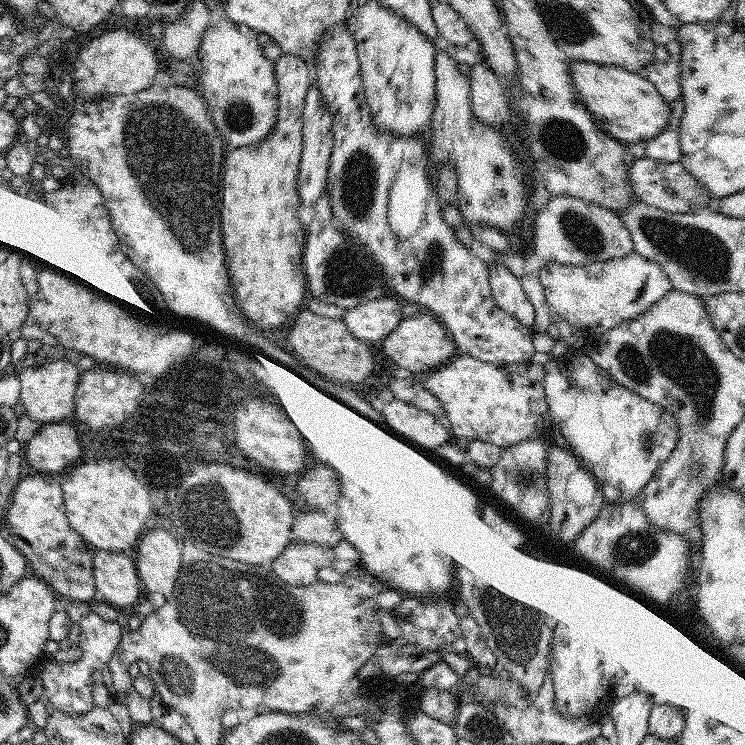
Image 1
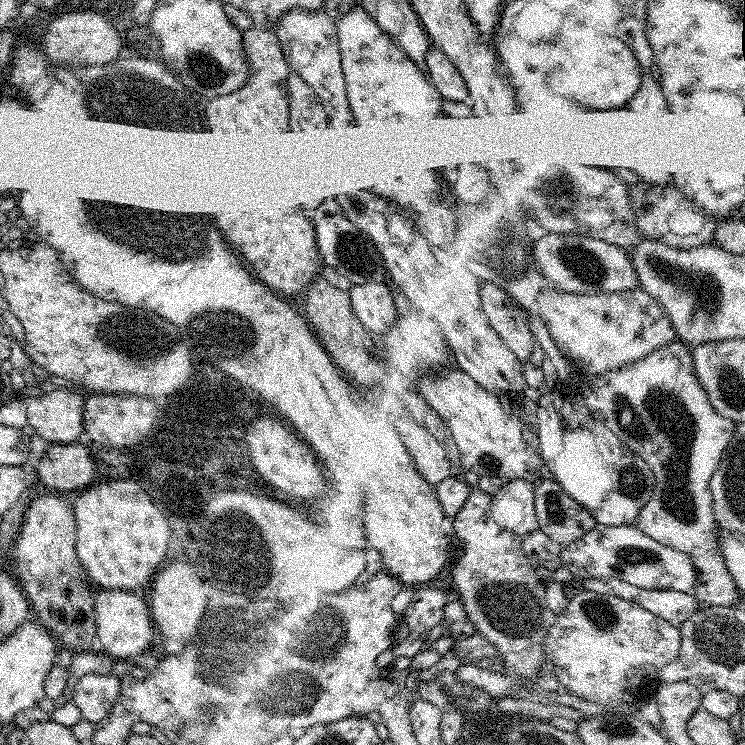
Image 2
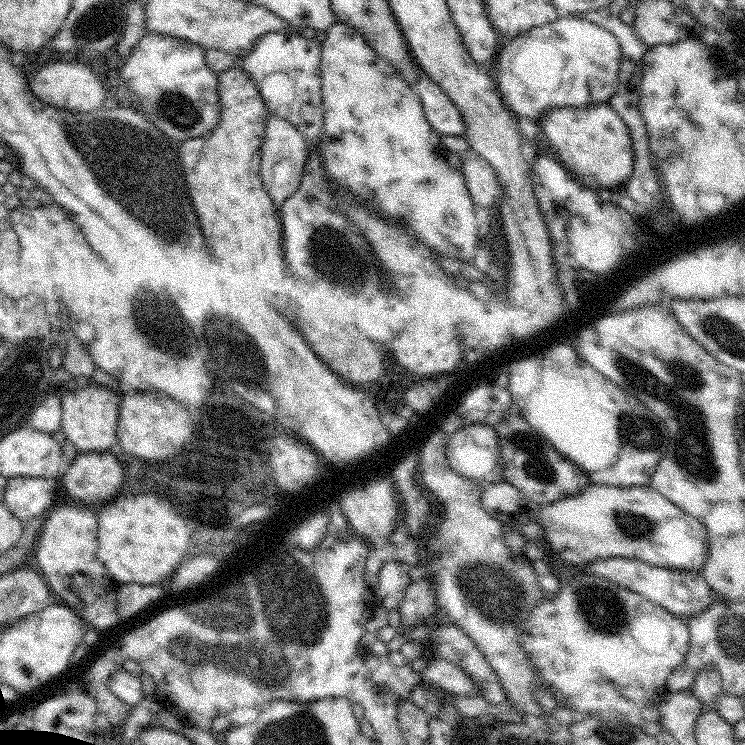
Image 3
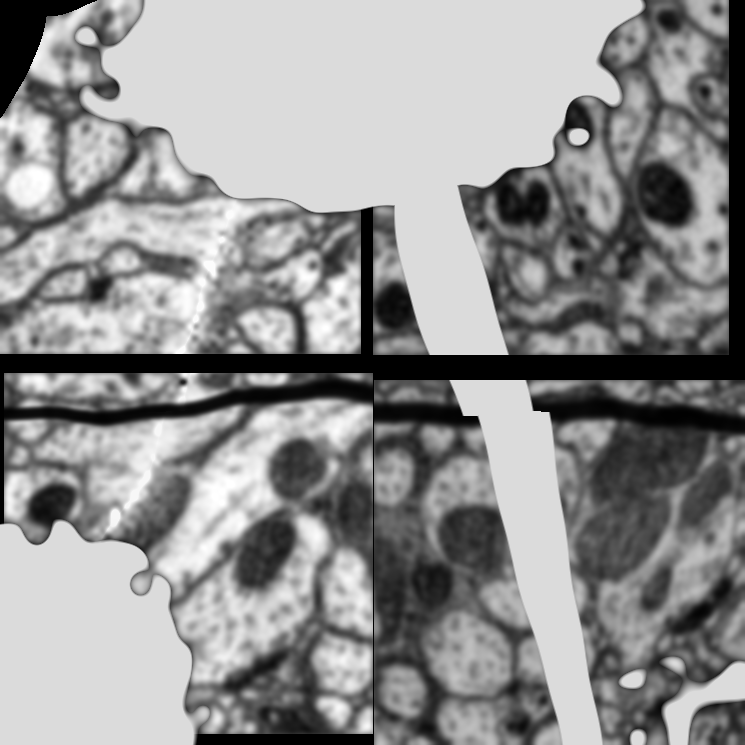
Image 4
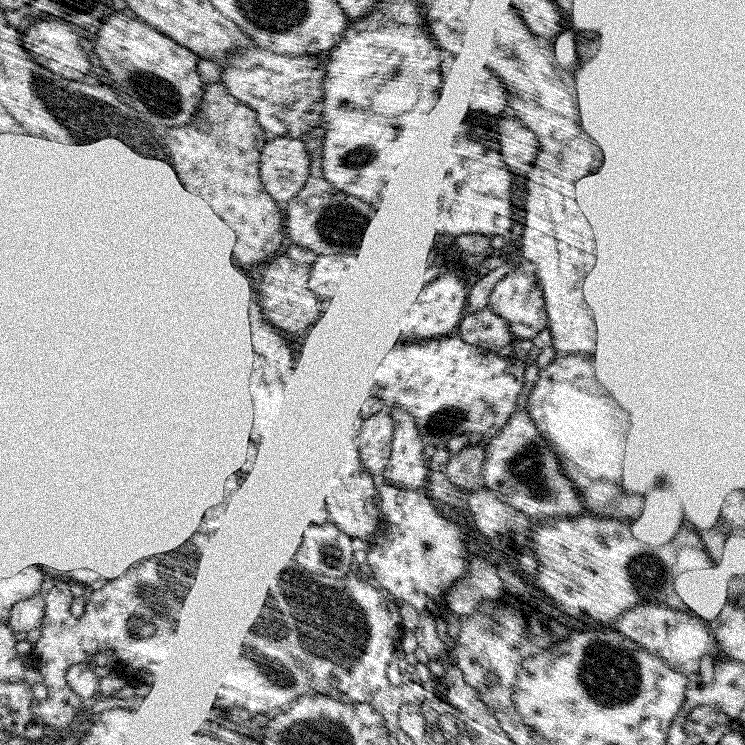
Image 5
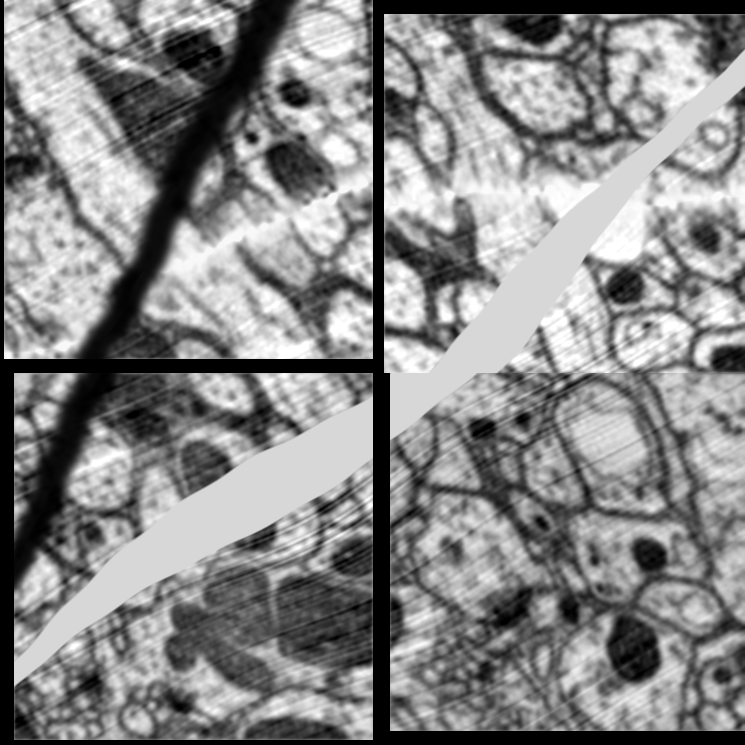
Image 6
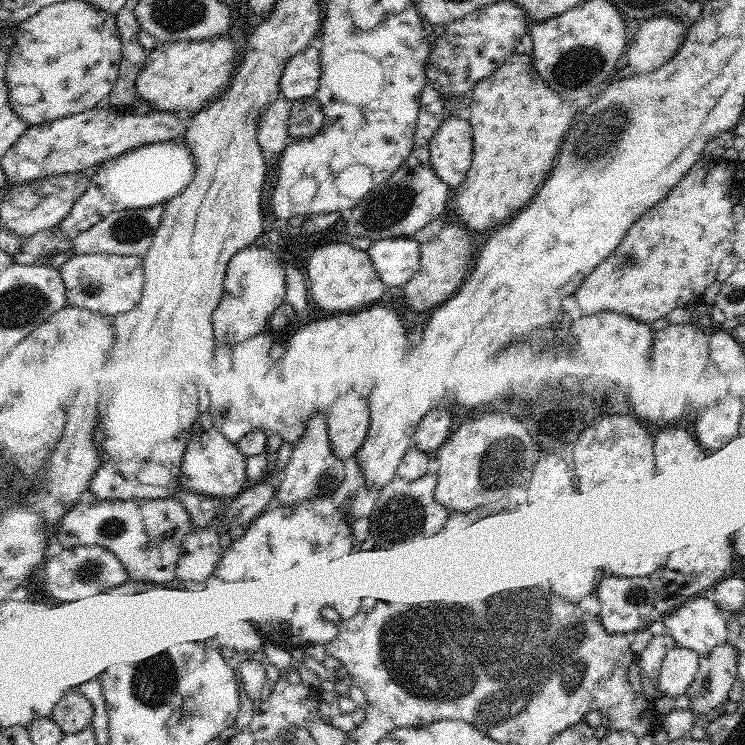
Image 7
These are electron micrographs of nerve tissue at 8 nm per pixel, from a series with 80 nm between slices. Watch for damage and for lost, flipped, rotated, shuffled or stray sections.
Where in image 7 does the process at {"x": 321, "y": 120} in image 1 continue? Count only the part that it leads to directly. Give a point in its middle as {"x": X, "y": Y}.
{"x": 451, "y": 148}

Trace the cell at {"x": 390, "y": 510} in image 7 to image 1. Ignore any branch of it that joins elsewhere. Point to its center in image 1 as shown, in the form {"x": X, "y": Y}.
{"x": 296, "y": 567}

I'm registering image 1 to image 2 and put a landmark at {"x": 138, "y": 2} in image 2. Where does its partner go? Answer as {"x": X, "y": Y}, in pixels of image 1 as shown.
{"x": 179, "y": 26}

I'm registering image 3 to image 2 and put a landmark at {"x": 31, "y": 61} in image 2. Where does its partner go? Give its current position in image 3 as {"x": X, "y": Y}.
{"x": 16, "y": 110}

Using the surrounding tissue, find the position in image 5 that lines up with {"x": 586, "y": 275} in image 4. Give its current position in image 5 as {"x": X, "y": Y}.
{"x": 491, "y": 542}

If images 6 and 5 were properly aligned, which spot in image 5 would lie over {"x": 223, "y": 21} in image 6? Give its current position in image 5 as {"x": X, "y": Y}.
{"x": 179, "y": 60}

